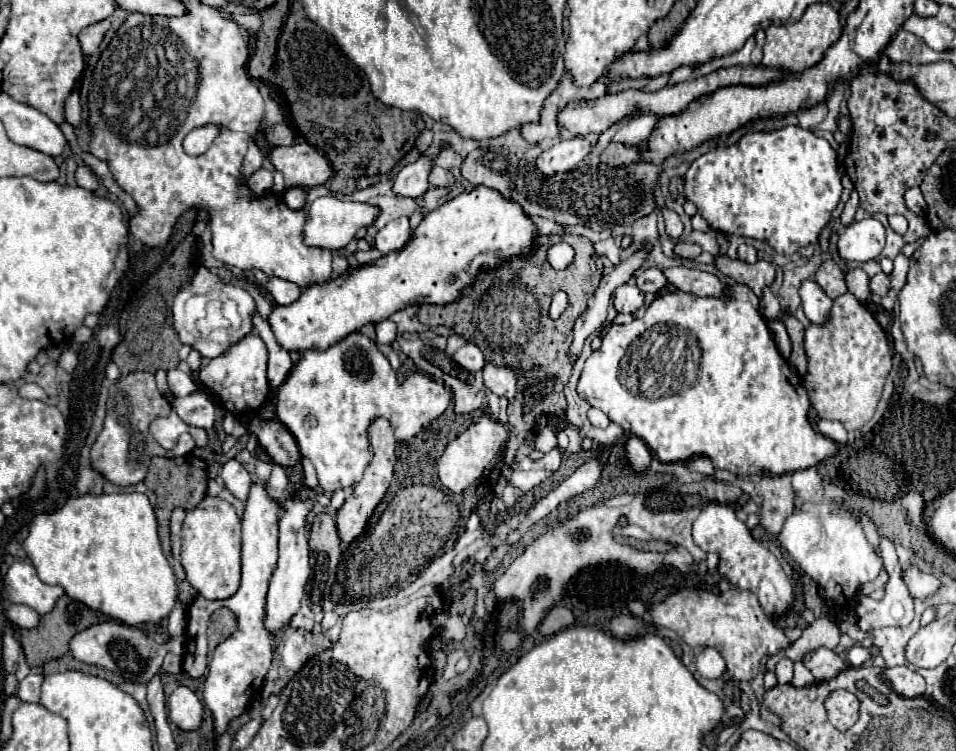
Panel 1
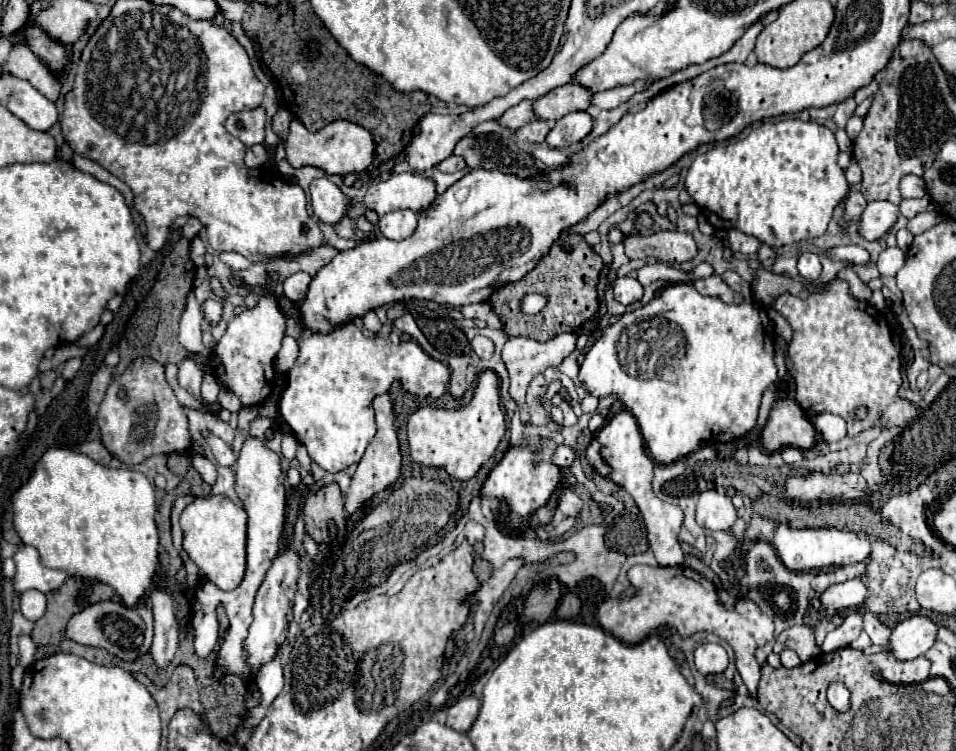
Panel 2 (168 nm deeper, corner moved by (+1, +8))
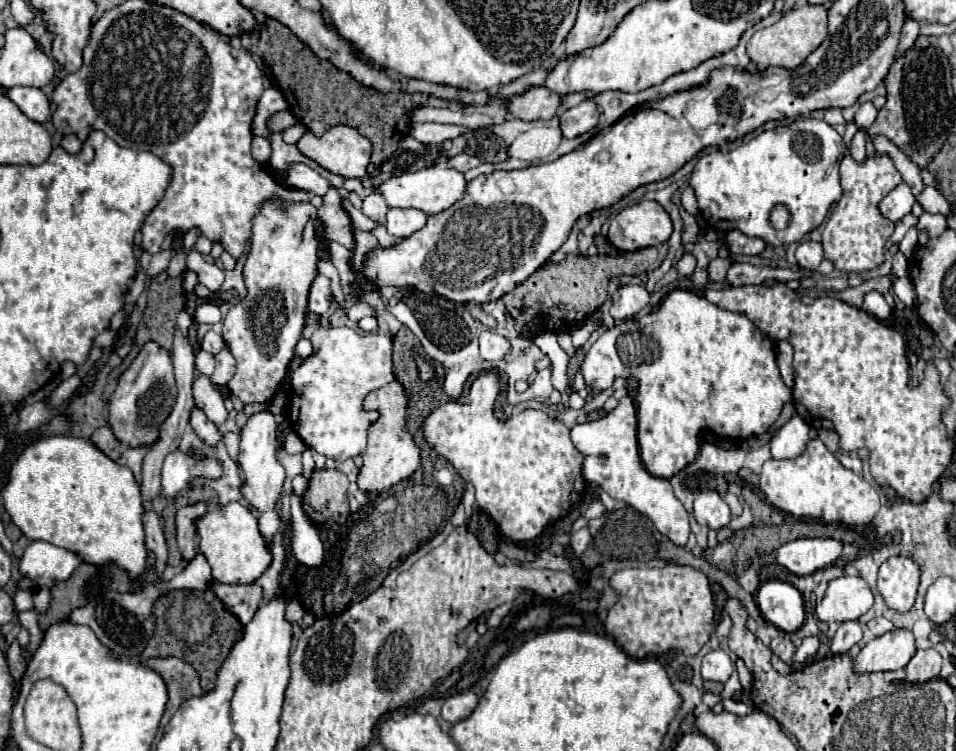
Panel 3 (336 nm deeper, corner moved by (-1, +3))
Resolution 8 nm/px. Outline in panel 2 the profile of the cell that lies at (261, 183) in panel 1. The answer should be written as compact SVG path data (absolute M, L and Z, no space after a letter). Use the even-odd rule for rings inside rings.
M251 145L247 149L247 155L245 155L245 165L255 169L255 167L261 167L265 165L267 161L267 149L263 145Z

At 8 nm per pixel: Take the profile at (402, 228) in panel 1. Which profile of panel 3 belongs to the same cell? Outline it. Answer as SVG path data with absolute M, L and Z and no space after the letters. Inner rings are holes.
M391 208L387 212L387 222L385 228L389 234L397 236L397 238L405 238L411 236L413 232L421 230L427 222L427 216L423 212L417 212L415 208L409 210L401 210L401 208Z

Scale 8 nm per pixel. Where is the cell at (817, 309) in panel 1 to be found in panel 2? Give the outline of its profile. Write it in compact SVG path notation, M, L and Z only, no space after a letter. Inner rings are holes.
M801 253L799 255L799 261L797 261L797 269L799 269L799 275L807 281L807 283L815 283L821 275L821 263L819 263L819 257L815 253Z

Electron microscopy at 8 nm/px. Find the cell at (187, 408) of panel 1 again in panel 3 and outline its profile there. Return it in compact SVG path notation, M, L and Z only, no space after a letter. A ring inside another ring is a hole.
M227 346L215 356L215 360L217 360L217 368L215 368L215 372L211 374L209 380L215 386L225 386L231 380L231 376L235 374L235 360L233 360Z

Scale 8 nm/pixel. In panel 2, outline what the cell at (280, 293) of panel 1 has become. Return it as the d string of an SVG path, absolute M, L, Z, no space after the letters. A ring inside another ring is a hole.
M295 273L295 275L291 275L291 277L287 277L283 281L283 293L291 301L301 303L305 299L309 283L311 283L311 275L309 273Z

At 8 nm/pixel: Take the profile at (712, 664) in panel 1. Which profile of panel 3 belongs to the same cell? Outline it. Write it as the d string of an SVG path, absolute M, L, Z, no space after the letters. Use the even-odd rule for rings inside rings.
M711 650L703 656L701 662L701 676L703 680L713 680L713 682L727 682L733 672L733 662L727 656L725 650Z

